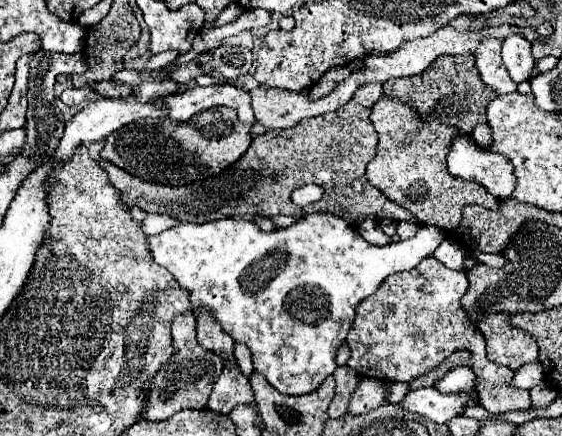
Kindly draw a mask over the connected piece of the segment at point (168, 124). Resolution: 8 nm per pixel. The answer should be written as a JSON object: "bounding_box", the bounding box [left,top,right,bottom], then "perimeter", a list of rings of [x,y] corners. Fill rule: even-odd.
{"bounding_box":[99,107,251,185],"perimeter":[[[215,107],[205,113],[197,113],[187,123],[171,121],[169,117],[133,121],[131,125],[111,133],[99,155],[143,181],[159,185],[187,185],[221,173],[235,163],[249,145],[251,125],[243,125],[235,109]]]}

